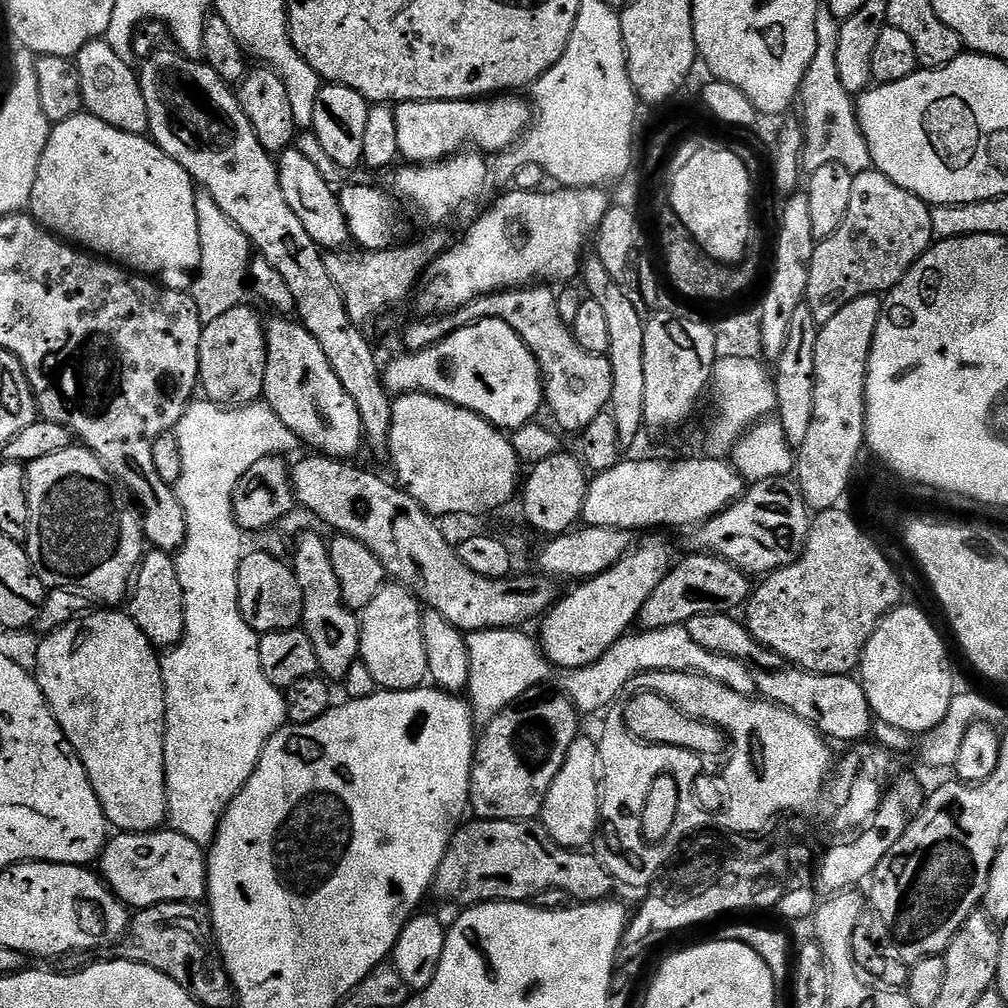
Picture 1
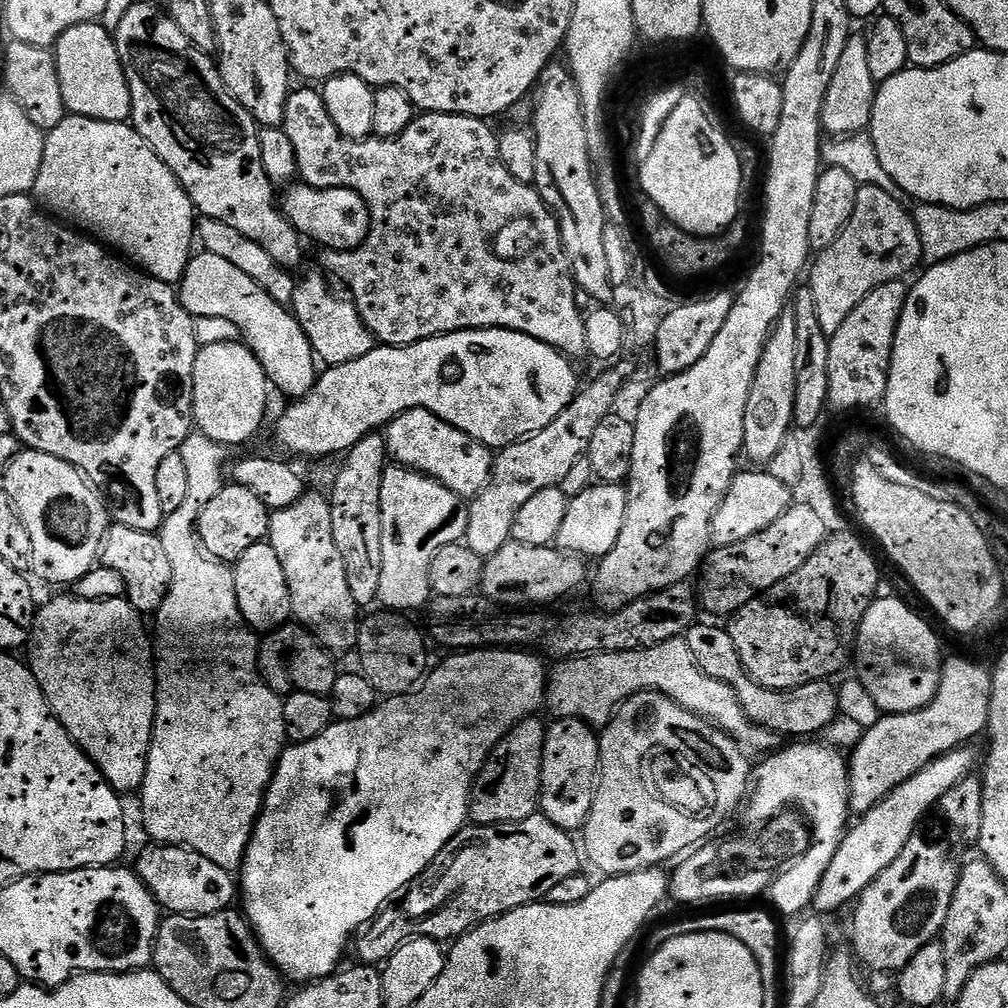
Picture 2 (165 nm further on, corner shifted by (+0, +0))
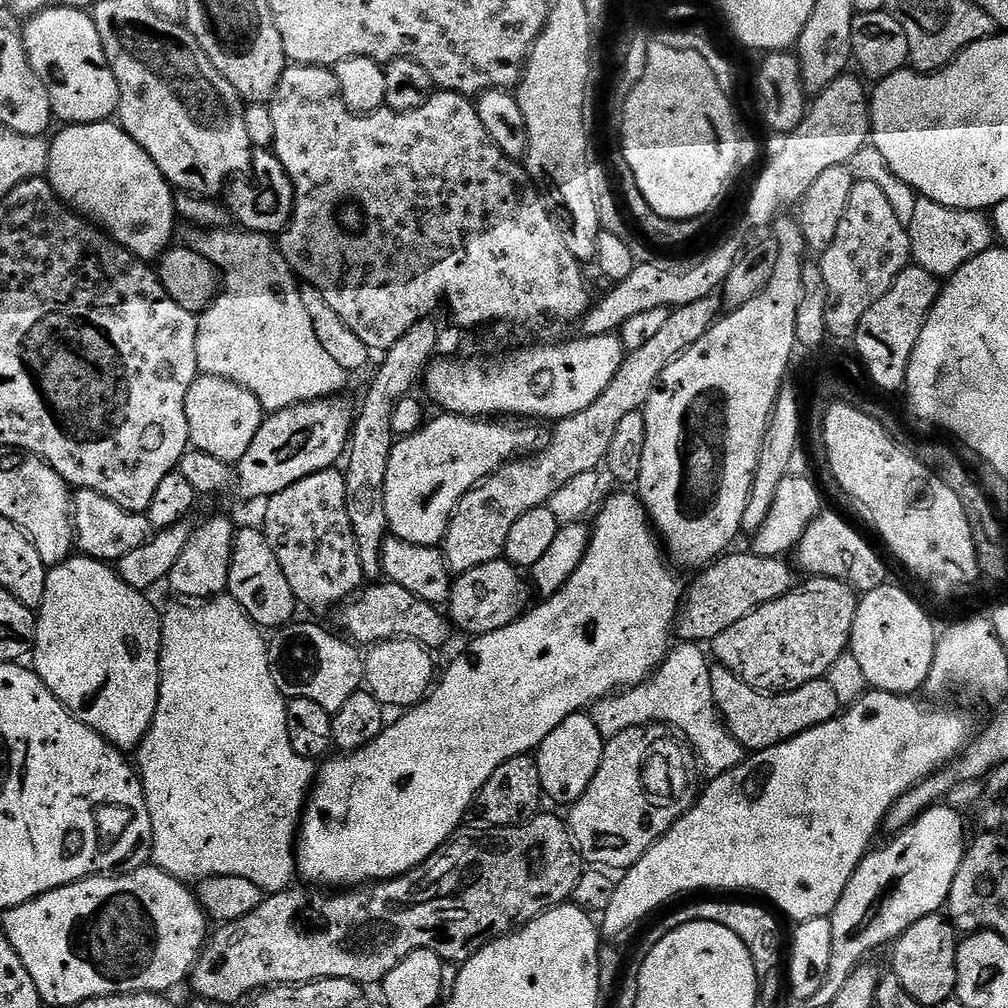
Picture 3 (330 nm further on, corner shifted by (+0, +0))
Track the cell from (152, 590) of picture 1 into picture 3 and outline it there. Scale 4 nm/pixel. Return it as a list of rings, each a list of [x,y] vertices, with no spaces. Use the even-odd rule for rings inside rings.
[[[89,488],[79,489],[71,497],[72,519],[74,521],[74,544],[83,555],[91,556],[93,560],[116,562],[119,556],[127,557],[138,546],[148,543],[154,529],[147,515],[139,512],[122,510],[110,498],[98,494]]]

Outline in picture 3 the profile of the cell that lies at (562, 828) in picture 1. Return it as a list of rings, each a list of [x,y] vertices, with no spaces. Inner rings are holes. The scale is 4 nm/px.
[[[577,714],[561,722],[534,753],[543,795],[565,806],[580,800],[602,762],[605,743],[606,738],[592,721],[591,715]]]

